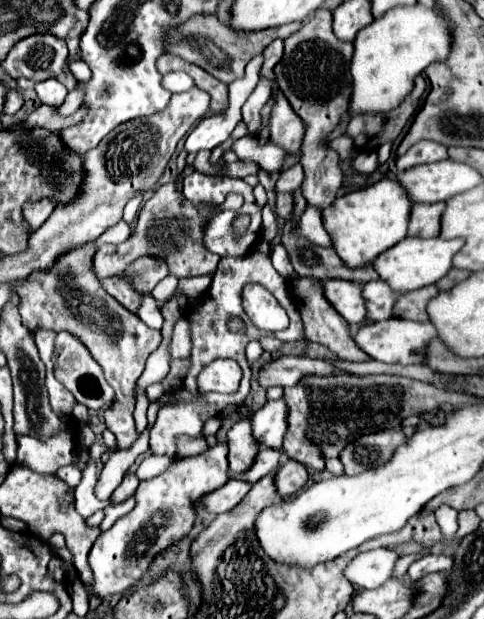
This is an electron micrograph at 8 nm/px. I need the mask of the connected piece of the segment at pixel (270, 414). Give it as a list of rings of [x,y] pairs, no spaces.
[[[284,399],[270,401],[252,415],[252,435],[258,447],[282,449],[286,433],[286,403]]]

